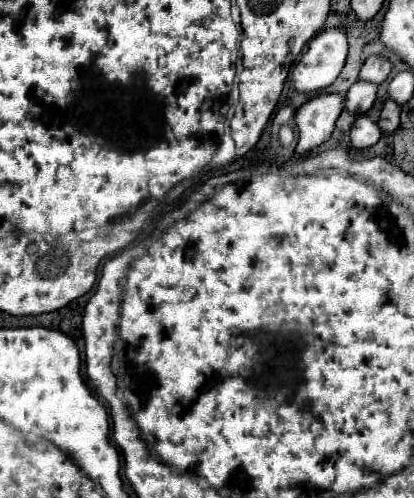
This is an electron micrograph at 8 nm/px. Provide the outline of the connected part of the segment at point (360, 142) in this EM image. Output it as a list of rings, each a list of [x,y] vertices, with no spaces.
[[[367,114],[357,116],[351,128],[351,144],[355,148],[367,148],[367,146],[373,146],[379,138],[381,138],[379,126]]]

